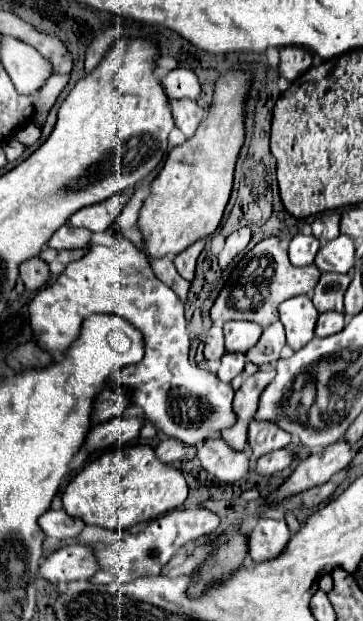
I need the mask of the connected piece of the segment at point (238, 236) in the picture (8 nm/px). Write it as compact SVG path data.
M239 227L237 231L233 231L227 237L223 251L219 253L219 265L225 269L231 263L231 259L249 245L249 241L251 241L251 227Z

